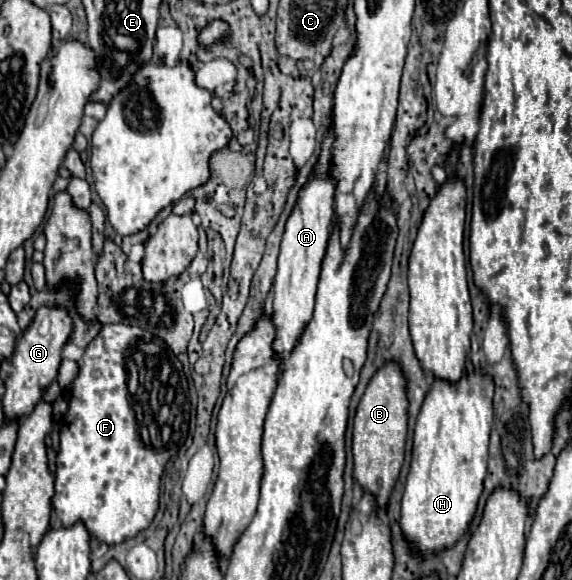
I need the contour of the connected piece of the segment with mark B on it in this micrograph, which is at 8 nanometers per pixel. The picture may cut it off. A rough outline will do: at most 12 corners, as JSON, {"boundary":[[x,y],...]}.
{"boundary":[[387,363],[353,419],[353,479],[385,511],[403,465],[405,377]]}

